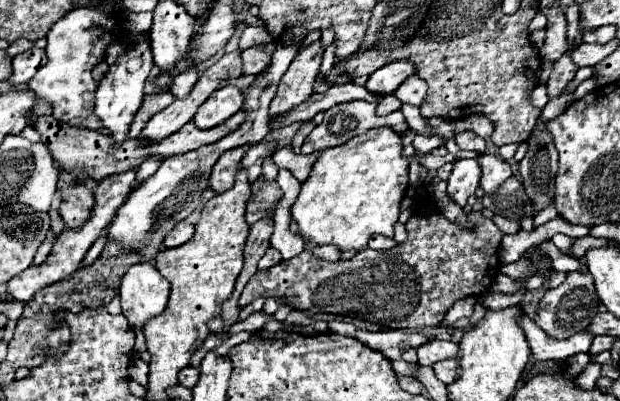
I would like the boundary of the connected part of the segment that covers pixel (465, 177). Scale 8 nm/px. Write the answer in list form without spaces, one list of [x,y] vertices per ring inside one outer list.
[[[476,159],[456,161],[454,169],[452,169],[452,173],[446,181],[448,183],[446,193],[454,203],[464,207],[468,197],[474,195],[474,191],[478,187],[478,181],[480,181],[480,167],[478,167]]]

